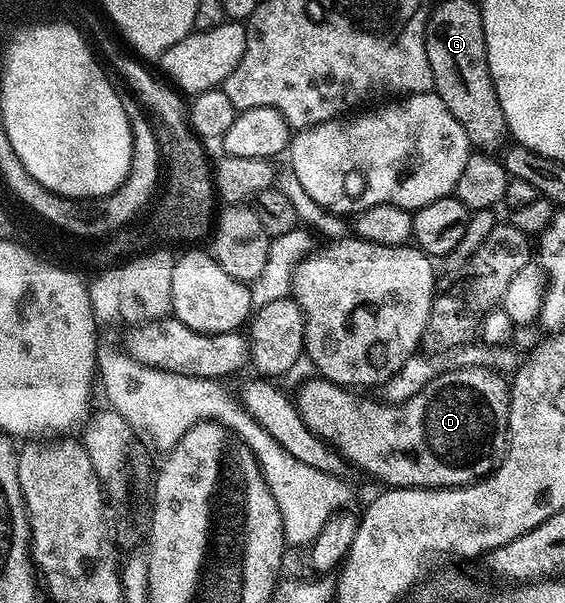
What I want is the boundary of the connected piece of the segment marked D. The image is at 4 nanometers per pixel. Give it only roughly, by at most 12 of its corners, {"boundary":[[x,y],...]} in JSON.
{"boundary":[[438,371],[396,406],[306,379],[309,430],[389,488],[464,488],[509,446],[507,380]]}

